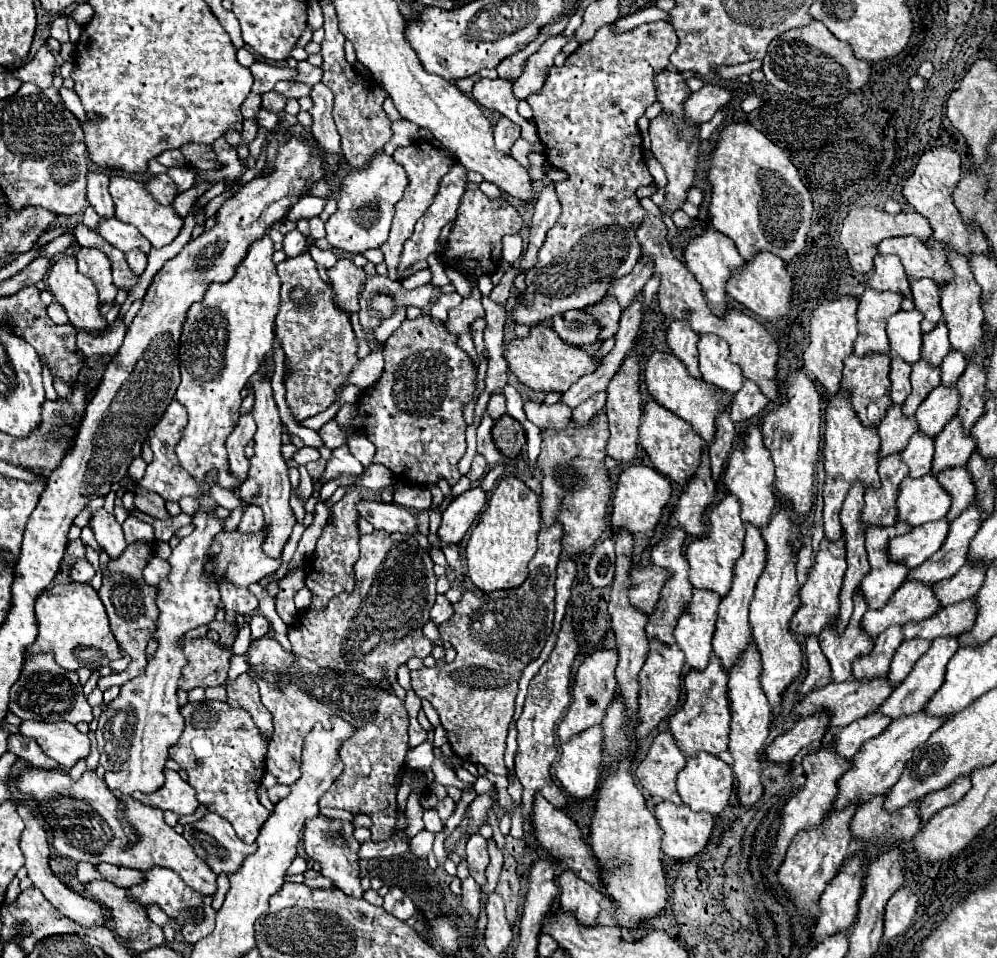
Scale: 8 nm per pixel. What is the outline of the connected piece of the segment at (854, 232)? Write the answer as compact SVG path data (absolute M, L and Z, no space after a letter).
M864 207L864 209L852 209L848 213L848 217L844 219L842 231L840 231L840 241L846 247L848 261L850 261L852 269L858 273L870 273L874 269L872 259L878 253L878 243L886 237L900 237L900 235L916 235L918 239L926 241L932 235L932 227L926 221L926 217L920 217L916 211L890 215L890 213L880 211L880 209Z

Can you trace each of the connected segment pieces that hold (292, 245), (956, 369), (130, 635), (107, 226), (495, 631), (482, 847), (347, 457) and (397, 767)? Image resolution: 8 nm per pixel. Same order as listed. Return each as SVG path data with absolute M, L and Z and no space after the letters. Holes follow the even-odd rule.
M298 229L290 231L290 233L284 237L284 253L286 253L288 257L300 255L300 253L304 253L304 249L306 249L306 237L304 237Z
M952 349L944 359L942 359L942 385L956 385L958 377L964 373L966 369L966 357L964 353L958 353L956 349Z
M134 541L130 543L124 553L116 559L108 561L108 575L104 577L104 585L98 589L98 597L106 607L108 619L110 619L110 627L112 633L120 645L122 651L126 651L130 655L130 663L126 667L126 671L122 673L112 673L108 679L100 679L98 687L104 691L112 685L124 685L126 681L138 677L144 673L146 669L146 645L148 645L148 633L152 631L152 625L156 625L156 617L158 617L158 609L156 609L156 587L148 585L144 581L142 569L150 563L150 559L154 557L154 547L148 541Z
M116 217L102 219L100 227L98 227L98 233L110 245L114 245L116 249L120 249L124 253L130 251L130 249L140 249L144 255L148 255L150 247L152 247L152 245L148 245L148 239L144 235L140 235L140 231L134 225L120 223Z
M552 525L542 529L538 535L538 551L530 561L530 575L518 589L496 591L496 593L478 593L478 591L464 591L462 601L454 605L454 615L460 619L450 619L438 625L440 639L450 641L456 649L456 661L436 665L432 669L412 671L412 689L420 699L428 699L440 717L440 725L448 733L448 741L452 751L458 757L470 763L482 763L490 773L506 775L504 767L504 747L506 747L506 733L508 725L514 715L514 699L518 693L518 681L524 667L536 659L552 631L554 621L554 579L556 579L556 561L560 559L560 525Z
M472 835L466 843L466 861L468 861L468 869L470 869L470 875L476 879L478 885L484 885L486 881L486 867L490 863L490 857L488 857L488 841L482 837L482 835Z
M342 445L340 449L332 451L332 459L326 465L326 473L324 473L324 483L328 479L334 479L340 473L352 473L352 475L360 475L364 471L364 467L360 465L360 461L356 457L350 455L348 445Z
M266 635L254 641L248 649L248 671L260 687L260 699L264 707L274 715L274 733L268 743L266 771L276 777L280 785L292 785L300 777L304 737L314 723L328 723L330 717L342 717L356 729L356 737L348 737L342 743L340 759L344 771L340 779L320 797L320 807L342 809L348 813L364 813L372 819L372 841L384 841L396 827L396 791L406 771L408 753L408 713L404 701L392 691L380 687L356 673L338 673L328 667L320 667L306 657L284 651L282 645ZM300 659L300 679L298 679Z

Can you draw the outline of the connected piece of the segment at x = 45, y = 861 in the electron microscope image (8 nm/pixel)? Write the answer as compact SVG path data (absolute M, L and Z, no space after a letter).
M20 803L18 805L18 813L24 821L24 831L20 835L20 849L26 857L26 869L28 869L28 877L32 881L34 887L38 887L44 897L48 901L52 901L52 905L56 905L56 909L66 915L68 919L76 921L78 925L82 927L100 927L100 925L106 925L106 917L104 917L104 911L102 911L102 905L98 905L96 901L88 899L88 897L82 897L80 893L72 891L70 887L66 887L50 869L50 845L48 845L48 837L46 837L46 831L44 831L44 825L36 819L36 815L32 813L32 809L26 805L26 803Z

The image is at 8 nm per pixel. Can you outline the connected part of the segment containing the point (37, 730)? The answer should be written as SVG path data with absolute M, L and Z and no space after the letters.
M24 721L20 725L20 733L24 737L36 739L42 751L66 769L74 767L80 759L86 759L90 755L88 735L80 733L74 725L68 725L66 721Z

